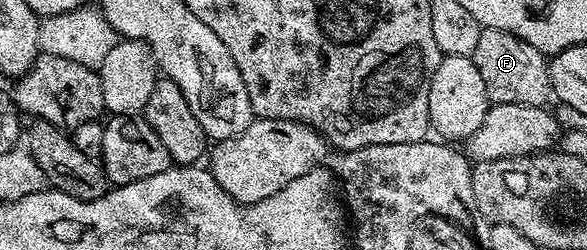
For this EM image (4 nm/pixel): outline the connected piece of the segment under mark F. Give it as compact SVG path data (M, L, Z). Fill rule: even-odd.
M481 29L478 36L478 48L474 48L472 63L478 68L482 81L486 84L486 96L492 104L526 104L527 106L544 106L547 98L553 97L552 81L548 75L549 59L534 44L526 44L518 36L501 30Z

